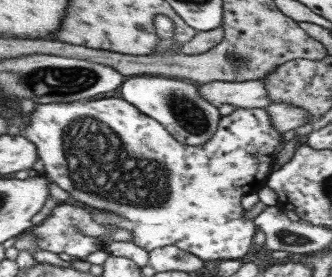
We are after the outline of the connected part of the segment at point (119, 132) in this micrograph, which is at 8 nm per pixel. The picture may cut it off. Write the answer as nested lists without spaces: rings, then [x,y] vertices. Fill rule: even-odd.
[[[104,97],[91,101],[78,100],[70,103],[51,101],[50,104],[37,104],[27,118],[26,128],[21,134],[26,136],[36,146],[39,158],[44,162],[44,176],[50,182],[56,183],[62,190],[68,192],[70,198],[81,202],[86,208],[92,207],[108,213],[112,212],[132,222],[134,226],[128,228],[128,231],[132,232],[134,238],[132,238],[131,242],[135,246],[142,248],[148,254],[152,250],[161,247],[174,246],[182,251],[194,254],[196,257],[200,257],[203,261],[236,260],[241,259],[248,253],[257,228],[251,220],[243,218],[244,210],[241,206],[241,199],[244,196],[257,193],[265,185],[265,180],[272,172],[278,153],[284,150],[284,145],[286,145],[286,142],[282,139],[284,132],[278,132],[274,128],[274,124],[270,122],[270,116],[268,116],[268,112],[264,108],[236,108],[232,114],[221,116],[217,131],[214,132],[212,138],[206,144],[202,144],[202,146],[188,146],[180,144],[157,120],[146,116],[127,100],[118,97]],[[230,222],[232,222],[232,234],[238,236],[240,240],[226,240],[226,224],[230,224]]]

